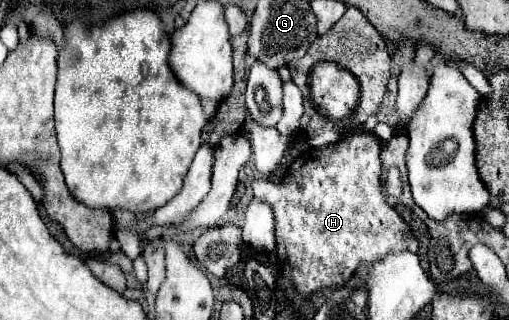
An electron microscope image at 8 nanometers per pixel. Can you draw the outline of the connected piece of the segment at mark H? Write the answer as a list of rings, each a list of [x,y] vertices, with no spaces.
[[[351,127],[337,143],[303,151],[287,169],[283,181],[273,185],[271,181],[253,179],[253,193],[257,199],[271,205],[275,215],[277,259],[281,271],[293,281],[299,295],[309,295],[327,287],[341,287],[347,283],[357,267],[373,265],[393,251],[407,251],[407,237],[411,227],[399,217],[399,213],[387,205],[381,191],[381,143],[373,133]]]

